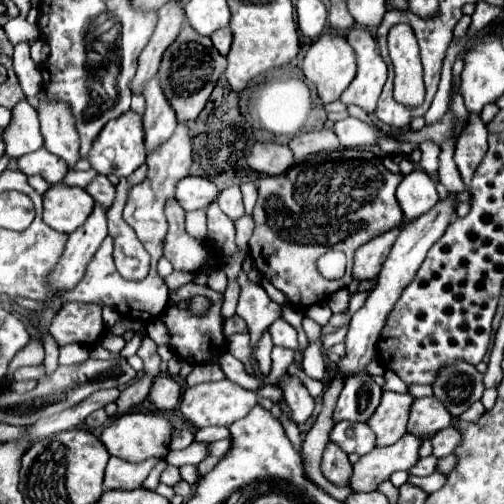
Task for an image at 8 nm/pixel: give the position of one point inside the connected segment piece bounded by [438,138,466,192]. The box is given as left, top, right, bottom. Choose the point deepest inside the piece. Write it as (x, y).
(448, 174)

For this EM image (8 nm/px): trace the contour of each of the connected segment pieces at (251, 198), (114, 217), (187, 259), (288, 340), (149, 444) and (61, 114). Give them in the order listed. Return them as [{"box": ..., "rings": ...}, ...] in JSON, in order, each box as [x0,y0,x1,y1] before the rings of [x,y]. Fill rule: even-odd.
[{"box":[240,182,258,215],"rings":[[[249,182],[241,185],[240,189],[243,197],[245,212],[246,214],[251,215],[258,196],[257,187],[254,183]]]},{"box":[106,164,150,280],"rings":[[[143,164],[132,176],[120,178],[120,184],[116,186],[116,190],[118,190],[116,200],[114,200],[112,208],[106,212],[108,234],[114,239],[114,264],[116,264],[116,270],[128,280],[142,280],[148,270],[148,264],[150,264],[150,256],[142,248],[134,230],[122,218],[122,208],[126,204],[126,196],[130,192],[130,188],[146,178],[147,170],[147,165]]]},{"box":[164,200,202,272],"rings":[[[176,200],[166,202],[166,218],[168,218],[168,234],[164,258],[174,268],[184,272],[198,272],[202,268],[202,242],[194,240],[184,230],[184,210]]]},{"box":[272,318,300,350],"rings":[[[278,318],[278,320],[272,324],[272,336],[274,336],[274,344],[276,344],[276,346],[290,348],[290,350],[298,350],[298,348],[300,348],[296,330],[294,330],[288,322],[284,322],[282,318]]]},{"box":[100,412,170,462],"rings":[[[128,412],[128,414],[120,414],[118,418],[114,418],[110,422],[110,426],[104,428],[100,440],[106,446],[106,450],[116,456],[122,458],[126,462],[142,462],[146,458],[166,458],[168,454],[168,446],[170,446],[170,420],[166,420],[160,414],[142,414],[142,412]]]},{"box":[38,92,80,170],"rings":[[[40,92],[40,110],[38,110],[38,118],[40,118],[40,130],[44,136],[44,146],[48,152],[56,154],[58,158],[62,158],[70,170],[74,170],[76,162],[80,160],[78,152],[80,152],[80,140],[74,128],[74,118],[70,114],[70,108],[66,104],[52,104],[46,102],[44,92]]]}]

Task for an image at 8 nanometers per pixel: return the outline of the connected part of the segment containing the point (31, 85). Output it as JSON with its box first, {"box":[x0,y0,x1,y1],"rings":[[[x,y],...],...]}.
{"box":[14,42,42,98],"rings":[[[20,42],[14,48],[14,72],[18,76],[24,96],[26,98],[38,96],[38,92],[42,88],[42,76],[40,76],[38,64],[34,64],[30,58],[30,44],[28,42]]]}

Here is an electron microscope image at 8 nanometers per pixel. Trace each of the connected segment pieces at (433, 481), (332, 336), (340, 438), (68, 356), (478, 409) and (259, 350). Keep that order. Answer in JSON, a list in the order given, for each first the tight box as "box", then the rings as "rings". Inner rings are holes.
[{"box":[407,472,447,494],"rings":[[[435,472],[427,477],[417,477],[409,475],[407,482],[422,488],[426,493],[431,494],[444,486],[447,477],[443,474]]]},{"box":[324,326,348,348],"rings":[[[342,326],[342,328],[338,328],[336,332],[330,332],[330,334],[326,334],[324,336],[324,348],[332,348],[334,344],[338,344],[338,342],[344,342],[344,336],[346,336],[346,332],[348,332],[348,326]]]},{"box":[330,422,374,456],"rings":[[[338,422],[330,430],[330,442],[338,444],[338,448],[342,448],[346,454],[356,452],[358,456],[364,456],[374,448],[374,434],[366,424]]]},{"box":[59,343,89,364],"rings":[[[80,343],[67,344],[60,348],[59,364],[78,364],[89,358],[88,348]]]},{"box":[460,402,486,422],"rings":[[[474,402],[474,404],[460,416],[460,420],[462,420],[462,422],[474,422],[474,420],[478,420],[484,412],[486,412],[486,410],[484,410],[482,402]]]},{"box":[254,332,272,372],"rings":[[[262,332],[260,336],[260,342],[256,344],[256,350],[254,358],[259,363],[259,370],[261,372],[270,372],[271,371],[271,352],[272,352],[272,338],[270,338],[270,332]]]}]

